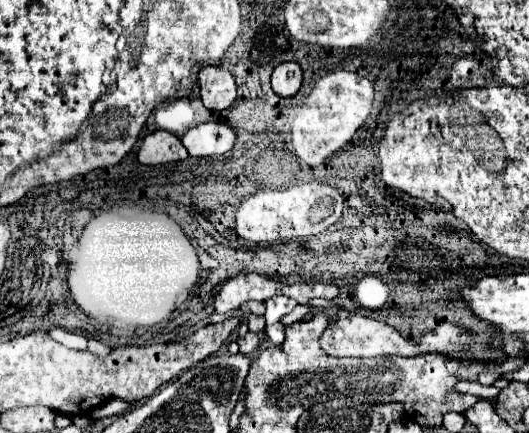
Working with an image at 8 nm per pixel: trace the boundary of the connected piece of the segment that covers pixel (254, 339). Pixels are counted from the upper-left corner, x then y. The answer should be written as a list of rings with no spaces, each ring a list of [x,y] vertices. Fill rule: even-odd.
[[[247,332],[245,338],[237,338],[237,344],[239,344],[239,350],[245,352],[245,354],[251,354],[259,348],[259,336],[255,332]]]

